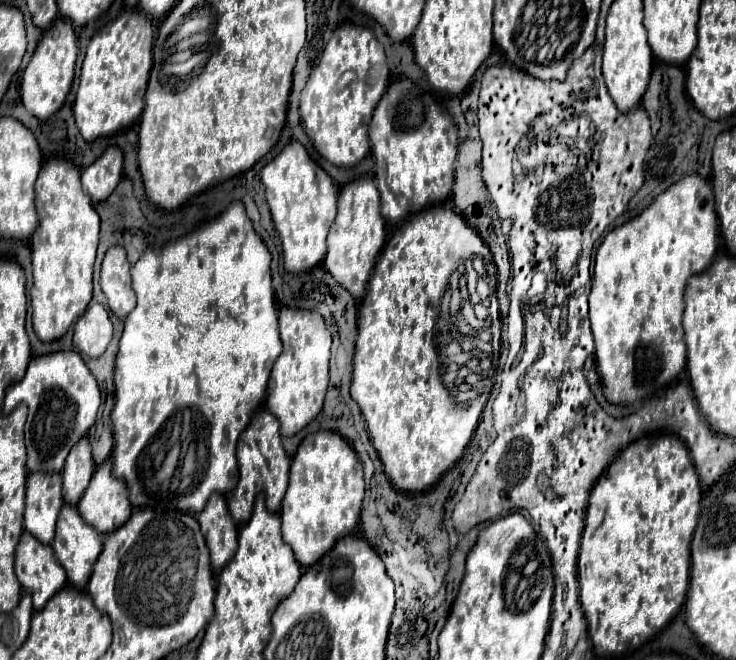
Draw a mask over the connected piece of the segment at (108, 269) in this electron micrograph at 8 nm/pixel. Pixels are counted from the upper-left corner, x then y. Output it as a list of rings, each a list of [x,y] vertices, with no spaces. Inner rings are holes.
[[[114,245],[106,251],[102,261],[102,291],[108,299],[110,311],[126,319],[134,309],[134,291],[132,291],[132,277],[130,277],[130,263],[126,259],[126,251],[120,245]]]

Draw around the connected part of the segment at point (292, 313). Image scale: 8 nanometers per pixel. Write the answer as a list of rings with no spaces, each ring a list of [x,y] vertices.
[[[282,307],[278,313],[280,321],[280,339],[282,353],[276,359],[268,387],[266,387],[266,407],[280,421],[280,429],[284,437],[298,433],[306,427],[322,409],[322,401],[328,387],[328,359],[332,333],[328,331],[328,323],[316,311]]]

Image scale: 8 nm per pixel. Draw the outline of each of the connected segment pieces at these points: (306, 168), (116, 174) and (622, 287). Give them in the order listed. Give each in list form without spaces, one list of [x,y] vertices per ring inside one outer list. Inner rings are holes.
[[[290,141],[264,169],[262,183],[272,213],[274,227],[282,239],[284,269],[302,273],[322,263],[326,255],[326,235],[336,217],[338,189],[332,177],[308,155],[298,141]]]
[[[108,147],[90,167],[82,171],[82,187],[84,193],[94,201],[108,199],[116,185],[122,179],[122,151],[118,147]]]
[[[684,175],[676,185],[660,193],[638,217],[612,229],[598,247],[594,261],[594,285],[590,293],[590,323],[594,333],[596,371],[602,377],[610,403],[634,403],[672,383],[686,365],[682,331],[684,287],[694,273],[706,269],[716,253],[718,217],[708,179]]]

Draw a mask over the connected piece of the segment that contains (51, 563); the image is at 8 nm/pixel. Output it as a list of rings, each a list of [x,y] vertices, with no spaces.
[[[28,531],[22,533],[16,547],[16,577],[22,589],[32,593],[34,609],[42,609],[46,601],[66,585],[66,573],[50,545],[40,543]]]

